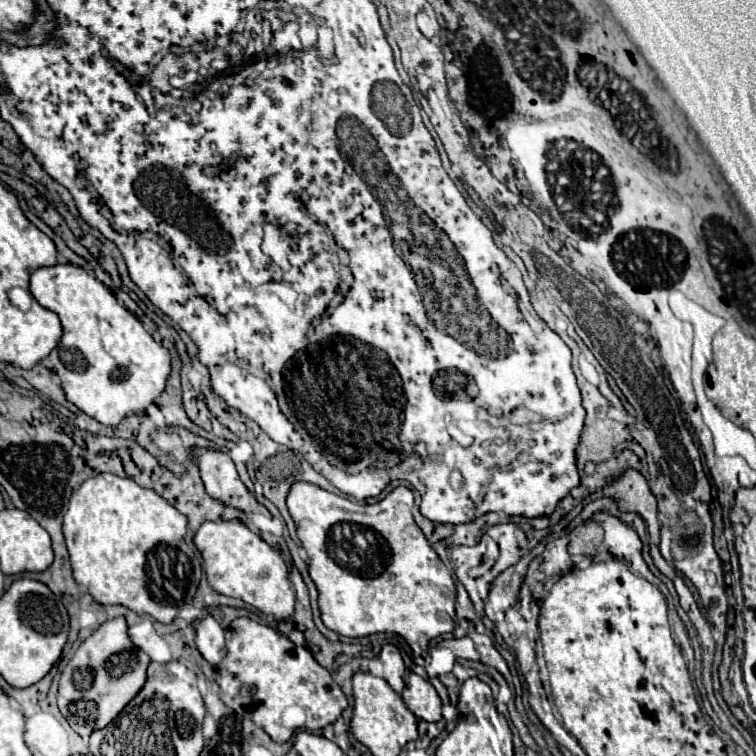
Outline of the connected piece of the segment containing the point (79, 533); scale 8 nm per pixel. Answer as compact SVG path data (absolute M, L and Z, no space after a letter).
M97 474L73 492L63 516L63 534L73 566L73 578L103 606L125 606L137 614L149 614L161 624L177 618L179 604L195 598L201 580L201 552L187 542L187 518L153 490L145 490L131 478Z

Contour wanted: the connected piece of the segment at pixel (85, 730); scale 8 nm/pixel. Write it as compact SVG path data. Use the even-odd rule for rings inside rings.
M113 618L101 624L75 652L59 680L59 710L69 726L87 740L93 730L105 728L141 690L149 656L135 648L127 636L125 618Z

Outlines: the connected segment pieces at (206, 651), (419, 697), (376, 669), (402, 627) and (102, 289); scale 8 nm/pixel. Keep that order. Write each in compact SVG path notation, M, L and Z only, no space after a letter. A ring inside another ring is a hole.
M205 616L197 624L195 644L197 644L197 650L201 652L201 656L211 666L217 666L223 660L223 656L227 654L225 640L223 640L223 628L219 626L219 622L213 616Z
M415 672L405 674L403 700L407 708L425 722L441 720L441 698L429 680L423 680Z
M385 644L383 650L371 659L368 671L373 676L380 676L387 680L387 684L395 690L403 690L403 674L405 674L405 664L399 654L399 650L393 644Z
M295 482L287 494L287 508L289 514L295 522L297 528L297 536L301 540L303 550L307 552L309 564L309 576L317 586L319 592L319 610L321 610L321 620L327 628L335 630L341 636L349 636L349 638L359 638L359 636L369 636L369 634L377 634L377 632L391 632L391 634L399 634L401 638L407 640L407 644L411 646L415 656L423 656L427 654L429 642L441 634L453 632L455 630L455 582L453 582L453 574L451 570L441 562L441 558L437 556L437 552L429 546L425 534L419 530L419 526L415 524L413 516L411 516L411 508L413 508L413 492L407 486L397 486L393 488L383 500L375 502L375 504L359 504L359 502L351 502L343 496L331 494L327 490L321 490L319 486L313 486L309 482Z
M55 264L55 266L49 266L49 268L37 268L37 270L31 274L31 286L29 286L31 294L35 296L35 300L37 300L43 308L55 312L55 314L59 316L59 320L61 320L63 336L61 336L59 344L51 350L49 360L51 360L51 364L53 364L53 372L55 372L55 374L59 376L59 380L61 380L61 388L63 388L67 400L73 402L73 404L75 404L79 410L83 410L87 416L99 420L101 424L109 424L109 426L117 426L127 414L141 414L141 412L145 412L145 408L147 408L149 404L153 404L153 400L163 392L165 382L167 382L167 376L169 376L169 372L171 372L171 358L169 358L169 352L167 352L161 344L157 344L157 342L153 340L152 335L147 331L147 329L151 329L151 325L156 324L147 317L145 313L141 319L131 313L118 299L114 292L115 289L119 288L115 288L114 284L112 289L108 288L94 276L89 276L84 268L73 264Z

